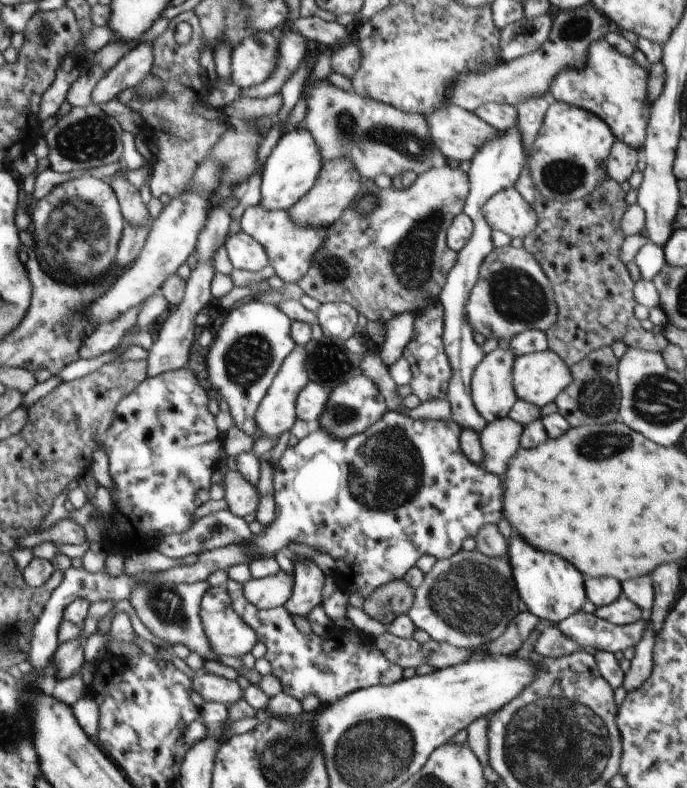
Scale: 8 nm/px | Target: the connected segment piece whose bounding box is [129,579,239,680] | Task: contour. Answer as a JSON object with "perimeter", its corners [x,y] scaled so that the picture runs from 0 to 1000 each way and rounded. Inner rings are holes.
{"perimeter":[[[218,735],[194,746],[188,763],[198,774],[201,784],[224,807],[230,807],[236,815],[268,817],[277,827],[285,827],[297,835],[293,853],[314,857],[332,863],[344,863],[346,852],[332,846],[317,838],[317,831],[310,826],[304,810],[298,803],[293,786],[293,761],[301,753],[303,737],[284,740],[252,740]]]}

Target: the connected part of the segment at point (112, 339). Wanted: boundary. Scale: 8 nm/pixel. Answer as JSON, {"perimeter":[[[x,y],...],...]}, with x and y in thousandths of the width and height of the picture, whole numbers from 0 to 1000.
{"perimeter":[[[208,385],[189,390],[169,406],[143,412],[138,420],[121,431],[115,444],[119,456],[132,456],[166,444],[176,437],[180,425],[199,411],[199,401],[207,393]]]}

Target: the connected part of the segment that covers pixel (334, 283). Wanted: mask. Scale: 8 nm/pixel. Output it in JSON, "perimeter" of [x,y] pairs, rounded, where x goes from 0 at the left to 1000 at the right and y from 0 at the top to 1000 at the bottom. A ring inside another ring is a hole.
{"perimeter":[[[646,208],[642,212],[632,212],[627,213],[623,218],[616,218],[614,221],[607,222],[607,227],[600,232],[600,236],[595,236],[594,239],[590,240],[575,240],[572,236],[568,237],[566,240],[550,240],[546,237],[546,235],[539,231],[537,228],[527,227],[525,228],[527,234],[527,246],[521,249],[512,259],[508,260],[507,264],[501,265],[501,269],[495,273],[495,277],[492,279],[488,279],[480,289],[476,292],[476,301],[475,305],[472,306],[472,310],[469,311],[467,316],[463,316],[460,319],[460,322],[457,324],[457,327],[454,329],[454,335],[451,336],[451,340],[448,341],[448,345],[432,358],[437,362],[437,365],[444,371],[445,374],[450,377],[459,378],[463,381],[463,383],[469,385],[507,385],[511,386],[518,393],[520,397],[527,401],[531,401],[536,407],[547,407],[550,410],[562,411],[569,404],[574,404],[576,400],[585,398],[585,397],[603,397],[611,398],[620,390],[624,390],[629,385],[638,383],[639,382],[639,376],[643,368],[643,364],[646,363],[646,359],[649,358],[649,349],[652,345],[656,344],[656,340],[664,335],[665,331],[665,320],[659,319],[652,311],[651,311],[651,292],[652,288],[658,284],[658,280],[667,274],[670,270],[674,269],[674,264],[678,256],[678,253],[681,251],[683,247],[683,241],[684,241],[684,232],[683,232],[683,226],[680,222],[680,218],[675,218],[675,216],[671,216],[668,213],[656,213],[655,209]],[[527,247],[544,247],[549,251],[549,263],[536,273],[531,275],[524,273],[520,269],[520,254],[527,249]]]}

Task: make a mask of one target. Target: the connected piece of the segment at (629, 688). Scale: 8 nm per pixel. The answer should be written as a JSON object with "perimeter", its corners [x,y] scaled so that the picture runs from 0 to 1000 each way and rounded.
{"perimeter":[[[939,779],[942,796],[936,802],[933,813],[924,820],[924,831],[918,838],[917,848],[910,854],[905,873],[911,881],[932,873],[951,849],[951,822],[953,819],[953,805],[945,779]]]}

